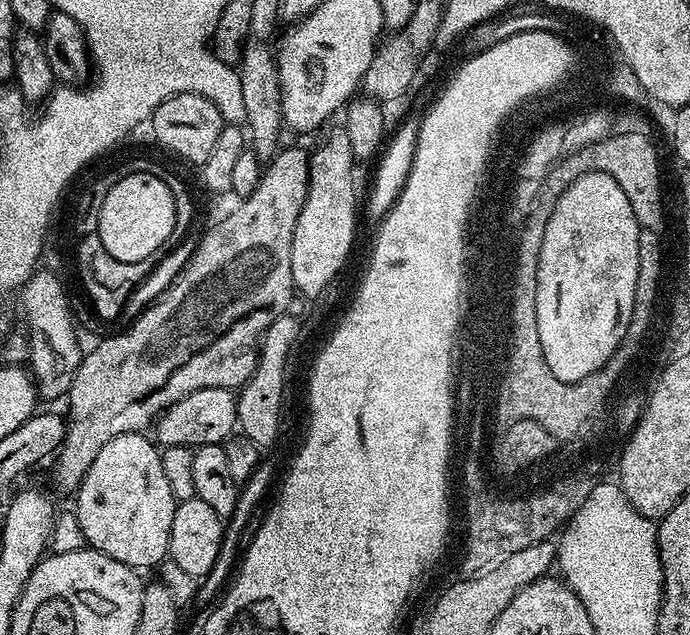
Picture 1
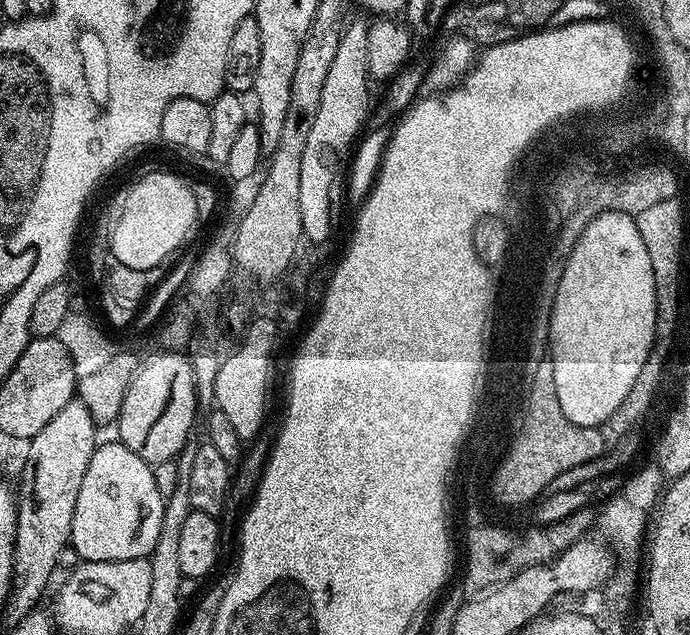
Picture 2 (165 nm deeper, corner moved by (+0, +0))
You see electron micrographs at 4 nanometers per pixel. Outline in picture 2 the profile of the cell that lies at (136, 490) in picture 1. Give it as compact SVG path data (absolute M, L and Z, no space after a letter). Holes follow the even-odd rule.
M119 442L101 443L86 466L86 478L78 490L78 502L74 506L72 539L70 545L84 562L99 560L143 560L151 556L158 542L158 530L162 530L162 510L165 497L158 490L152 473L153 465L146 463L134 450Z

